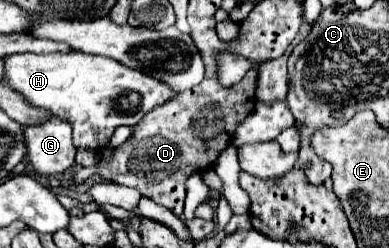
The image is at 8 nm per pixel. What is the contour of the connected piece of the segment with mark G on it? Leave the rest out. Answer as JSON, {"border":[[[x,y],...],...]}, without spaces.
{"border":[[[51,117],[39,125],[27,125],[25,135],[25,159],[43,175],[55,175],[67,171],[75,163],[75,149],[71,143],[71,129],[67,121]]]}

